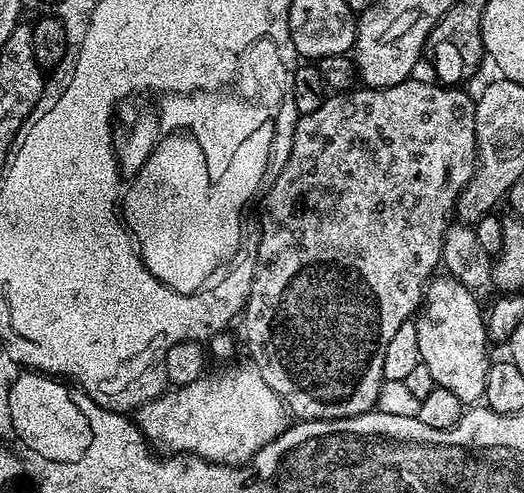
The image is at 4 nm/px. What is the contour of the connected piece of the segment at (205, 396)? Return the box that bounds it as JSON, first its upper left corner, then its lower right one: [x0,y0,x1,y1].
[134,366,290,465]

